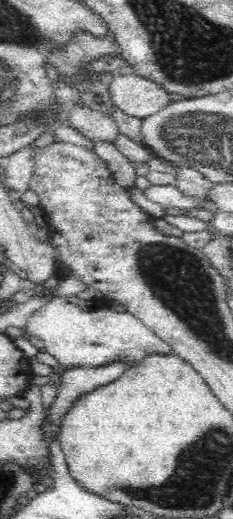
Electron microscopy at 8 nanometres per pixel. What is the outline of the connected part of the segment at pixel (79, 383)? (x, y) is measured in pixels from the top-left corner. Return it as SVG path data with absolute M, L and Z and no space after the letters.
M112 363L104 365L100 368L86 368L76 366L72 369L64 371L59 377L62 387L59 390L56 405L51 409L53 415L50 415L54 421L52 427L46 426L48 430L48 442L53 432L58 432L58 415L62 415L62 411L74 400L79 393L91 391L92 388L99 387L100 384L109 383L112 379L118 379L118 375L122 375L127 365L123 363Z

